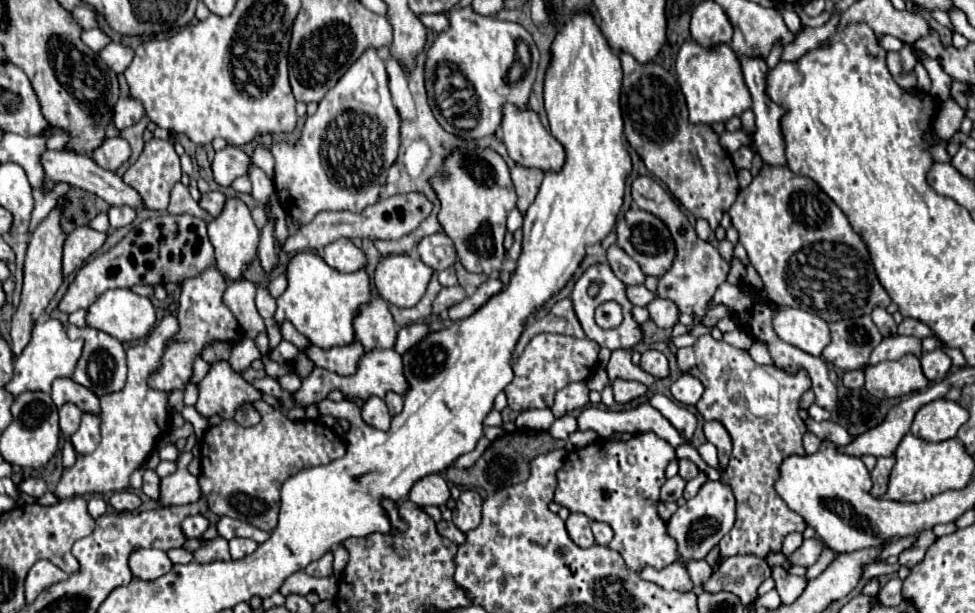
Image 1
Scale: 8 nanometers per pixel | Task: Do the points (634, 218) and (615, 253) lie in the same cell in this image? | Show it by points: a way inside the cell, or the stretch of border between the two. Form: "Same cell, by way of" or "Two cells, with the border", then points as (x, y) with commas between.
Two cells, with the border (616, 244), (630, 258), (638, 262), (640, 268), (642, 268), (647, 276)

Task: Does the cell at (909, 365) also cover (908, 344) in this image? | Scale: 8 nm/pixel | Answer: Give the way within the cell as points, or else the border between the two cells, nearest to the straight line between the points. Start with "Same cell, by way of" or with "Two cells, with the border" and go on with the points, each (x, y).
Two cells, with the border (867, 367), (877, 366), (884, 360), (901, 360), (908, 354), (913, 354), (920, 359)

